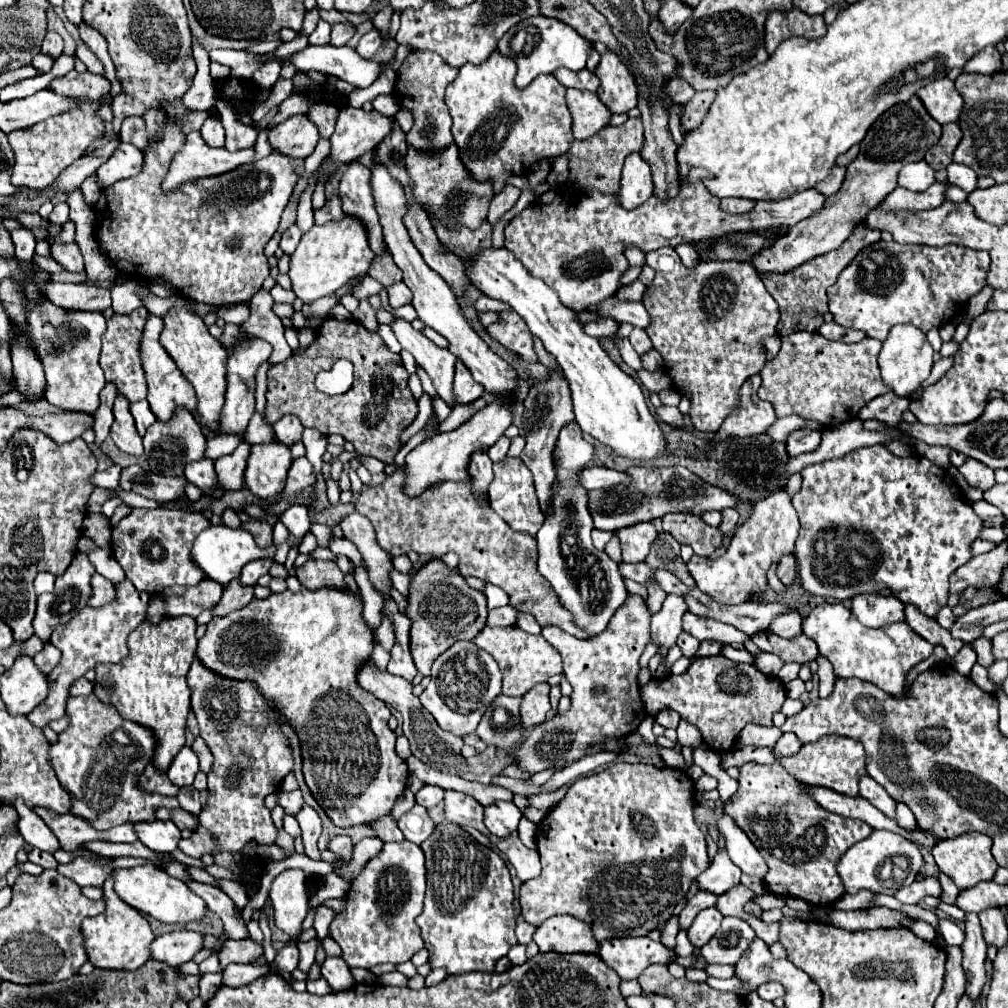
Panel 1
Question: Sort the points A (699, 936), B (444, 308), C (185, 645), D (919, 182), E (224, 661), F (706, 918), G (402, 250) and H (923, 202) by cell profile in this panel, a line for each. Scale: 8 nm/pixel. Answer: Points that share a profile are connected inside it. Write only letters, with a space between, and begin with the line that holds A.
A F
B G
C
D
E
H

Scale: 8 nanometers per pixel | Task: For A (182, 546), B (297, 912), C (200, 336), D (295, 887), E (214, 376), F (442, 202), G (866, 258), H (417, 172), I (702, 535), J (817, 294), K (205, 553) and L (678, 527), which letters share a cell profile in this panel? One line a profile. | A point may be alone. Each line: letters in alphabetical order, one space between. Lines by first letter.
A
B D
C E
F H
G
I L
J
K

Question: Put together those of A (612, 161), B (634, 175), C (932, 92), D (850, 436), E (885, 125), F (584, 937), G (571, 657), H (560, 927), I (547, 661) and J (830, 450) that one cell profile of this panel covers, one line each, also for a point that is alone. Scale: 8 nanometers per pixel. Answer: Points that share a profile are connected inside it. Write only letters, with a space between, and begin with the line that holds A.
A
B
C
D J
E
F H
G
I

